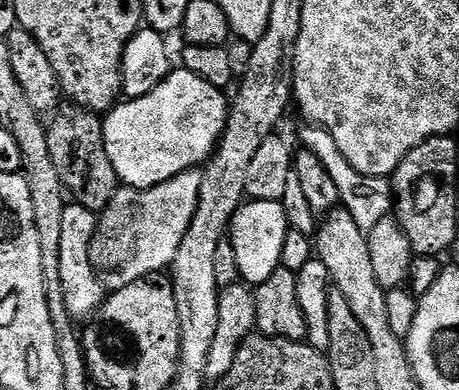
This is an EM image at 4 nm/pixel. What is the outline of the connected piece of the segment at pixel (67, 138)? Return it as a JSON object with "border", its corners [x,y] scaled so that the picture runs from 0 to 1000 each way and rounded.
{"border":[[[126,272],[102,315],[102,372],[111,413],[120,413],[120,433],[144,492],[190,536],[218,546],[237,523],[259,477],[242,403],[233,403],[222,297],[179,274]]]}

